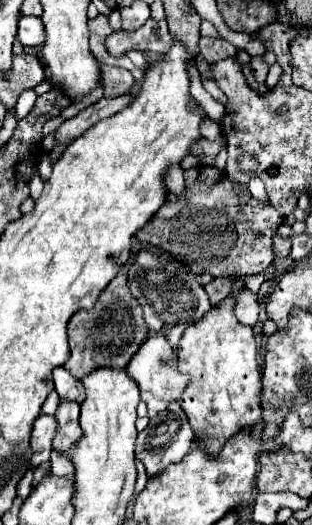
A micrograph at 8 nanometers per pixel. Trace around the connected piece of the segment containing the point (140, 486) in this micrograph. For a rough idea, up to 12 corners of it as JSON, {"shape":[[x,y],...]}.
{"shape":[[137,460],[137,480],[135,494],[129,501],[133,507],[137,495],[145,488],[148,481],[145,467]]}

